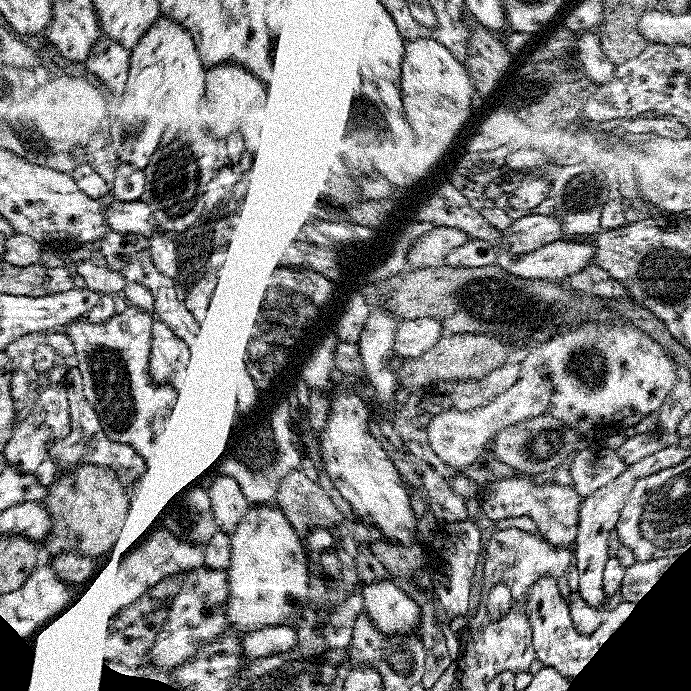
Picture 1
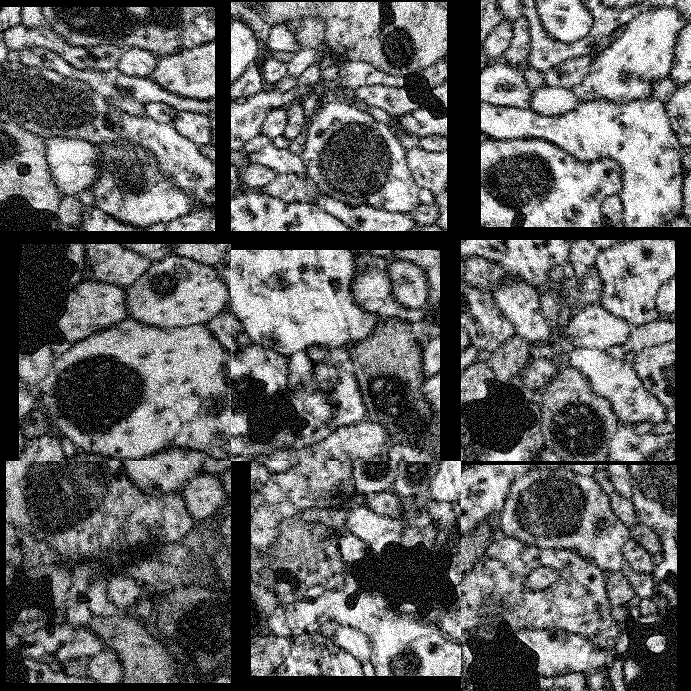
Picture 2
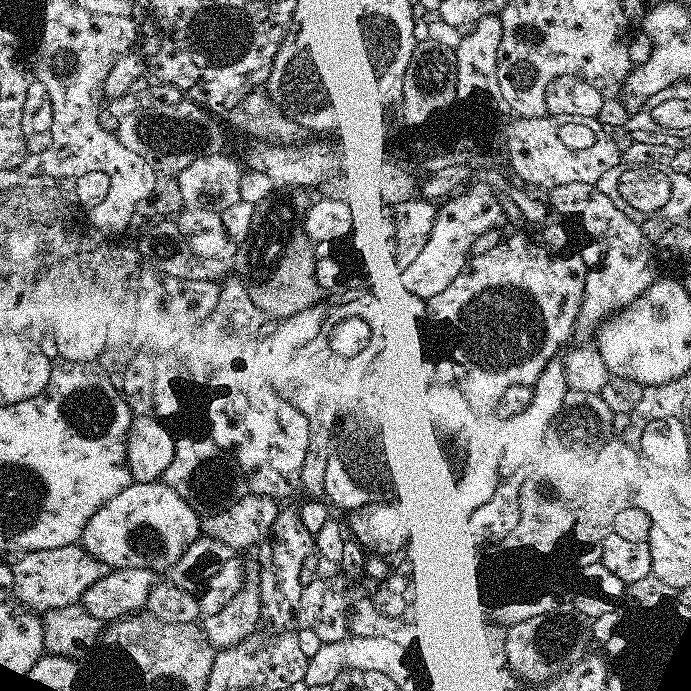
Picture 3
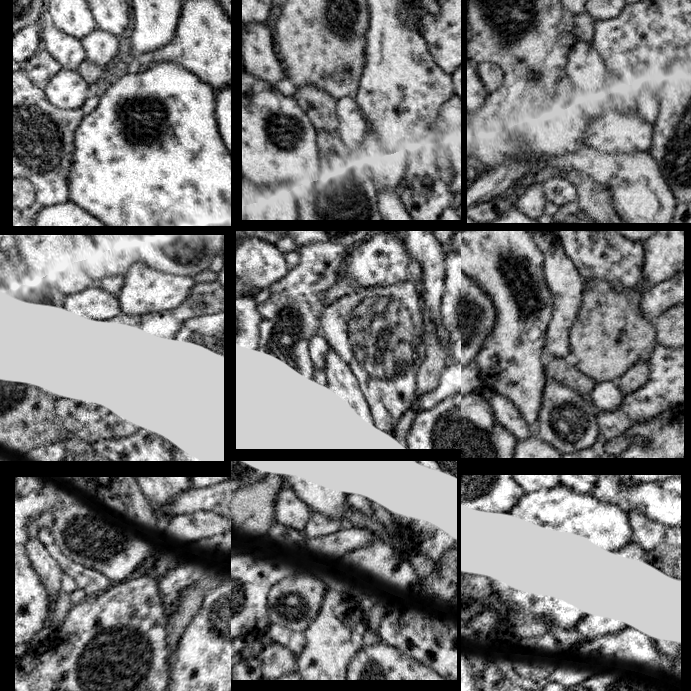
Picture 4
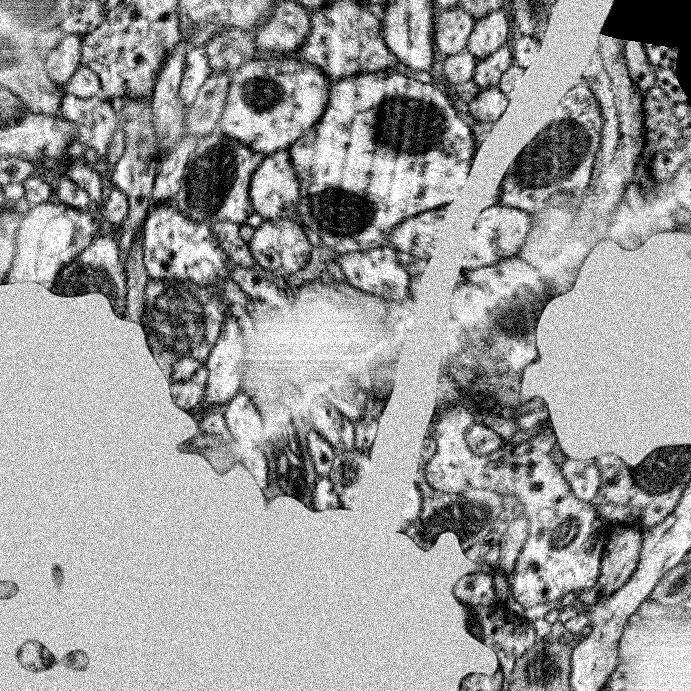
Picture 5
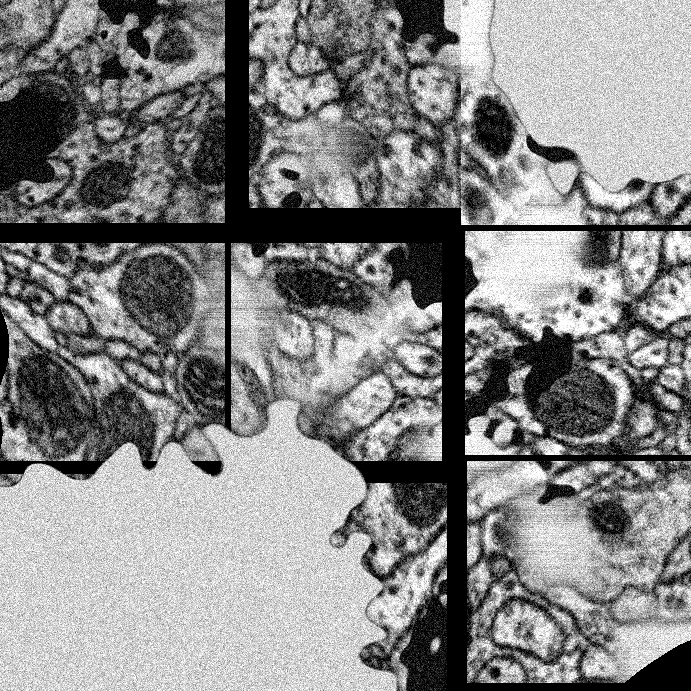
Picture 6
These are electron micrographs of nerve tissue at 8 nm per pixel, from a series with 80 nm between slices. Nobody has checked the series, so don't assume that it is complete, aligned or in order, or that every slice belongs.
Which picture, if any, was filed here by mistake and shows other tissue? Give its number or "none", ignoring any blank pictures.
none

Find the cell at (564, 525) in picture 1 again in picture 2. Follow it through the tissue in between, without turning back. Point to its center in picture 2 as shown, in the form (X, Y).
(611, 378)

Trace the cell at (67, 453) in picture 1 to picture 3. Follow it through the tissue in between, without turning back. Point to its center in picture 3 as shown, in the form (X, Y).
(490, 524)

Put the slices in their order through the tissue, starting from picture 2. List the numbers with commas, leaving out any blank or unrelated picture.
2, 6, 3, 5, 4, 1

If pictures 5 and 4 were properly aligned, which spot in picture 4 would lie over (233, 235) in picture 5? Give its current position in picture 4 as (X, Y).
(307, 258)

